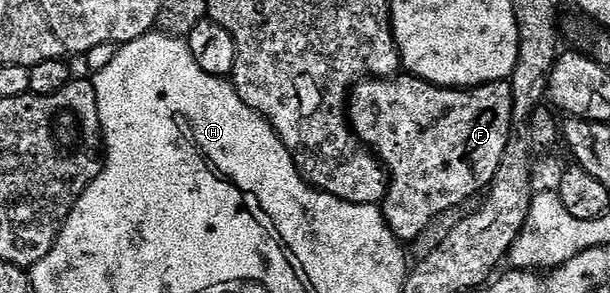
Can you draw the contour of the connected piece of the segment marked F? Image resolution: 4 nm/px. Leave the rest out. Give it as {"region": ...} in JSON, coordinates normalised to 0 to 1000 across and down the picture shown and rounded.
{"region":[[[648,256],[638,270],[608,263],[587,280],[574,311],[570,334],[570,396],[574,433],[580,447],[582,468],[633,567],[633,587],[639,611],[639,635],[633,655],[633,676],[625,693],[625,720],[633,741],[636,775],[652,805],[654,823],[670,829],[684,809],[692,809],[705,782],[705,765],[716,741],[725,741],[730,727],[743,720],[749,700],[762,693],[769,672],[777,672],[784,655],[802,648],[810,621],[813,570],[820,570],[820,543],[826,529],[826,502],[833,502],[836,447],[843,433],[839,406],[839,297],[834,273],[808,276],[798,290],[780,290],[775,304],[731,304],[725,290],[705,290],[700,276],[690,276],[685,263],[670,256]]]}

